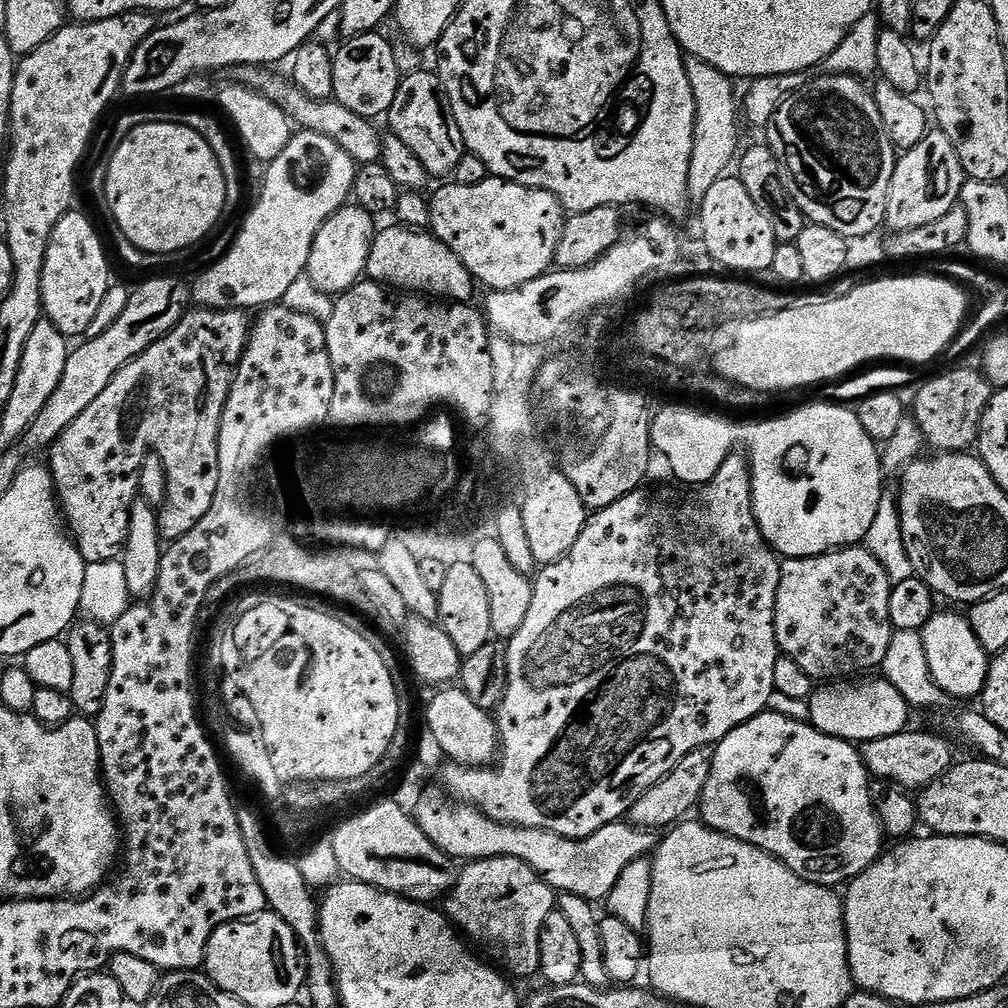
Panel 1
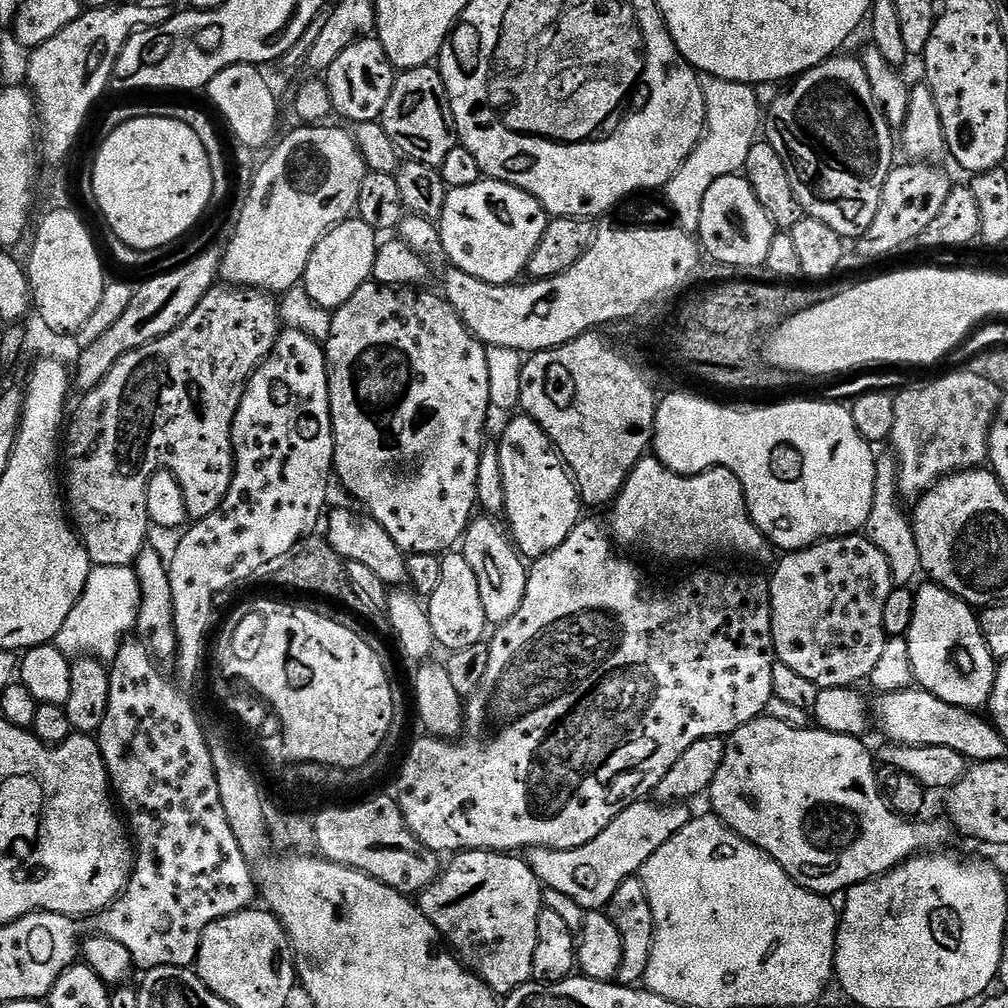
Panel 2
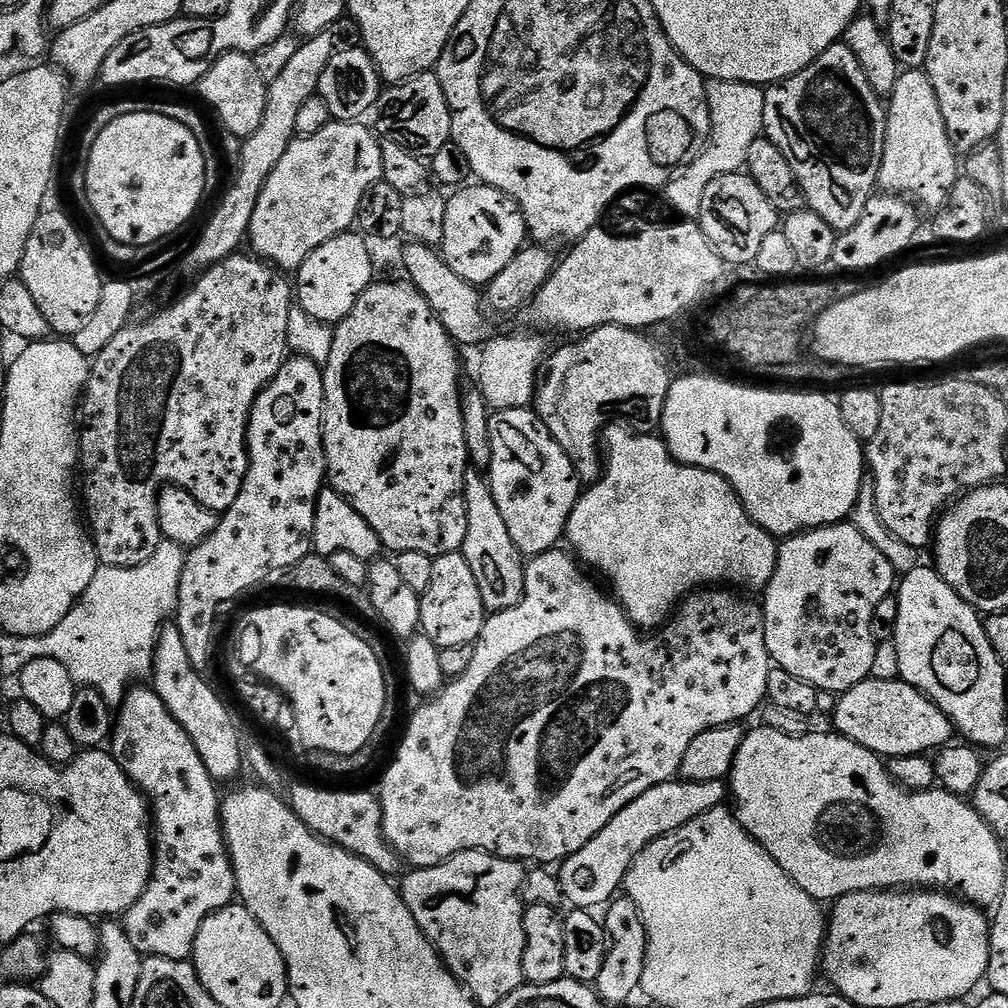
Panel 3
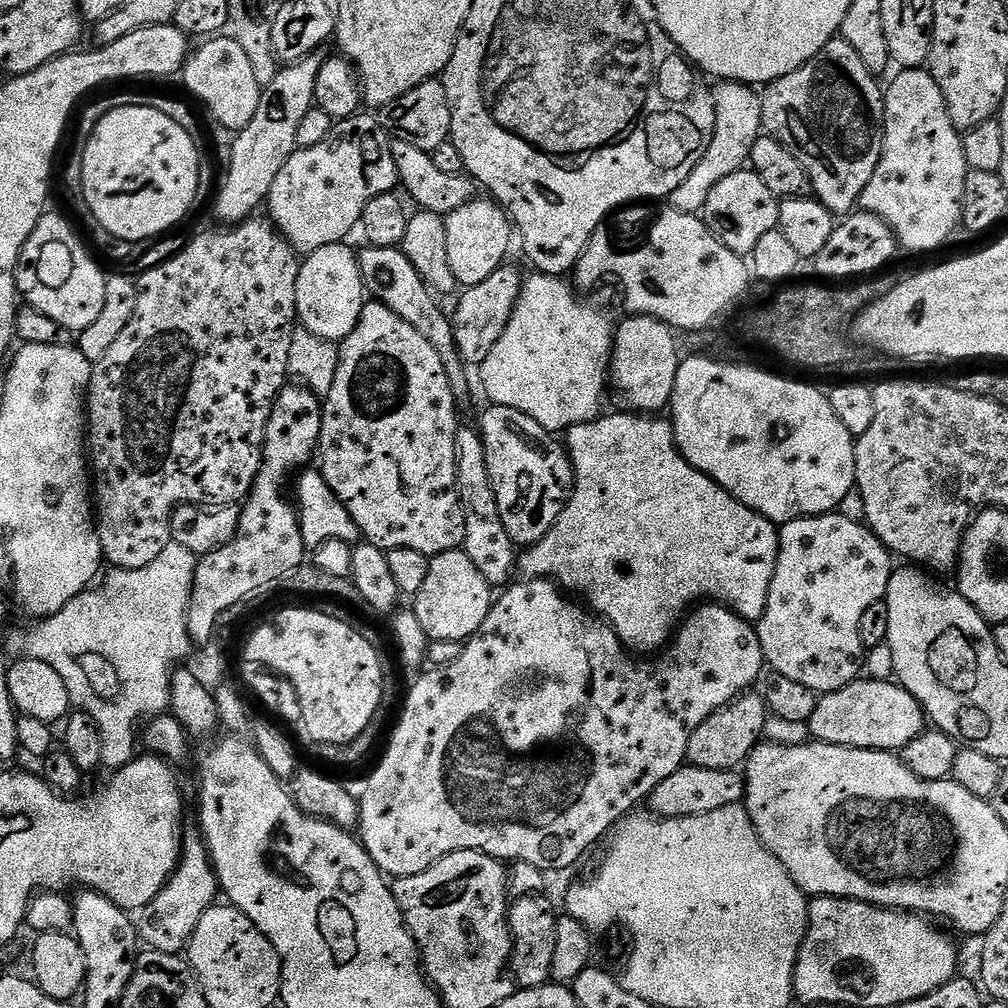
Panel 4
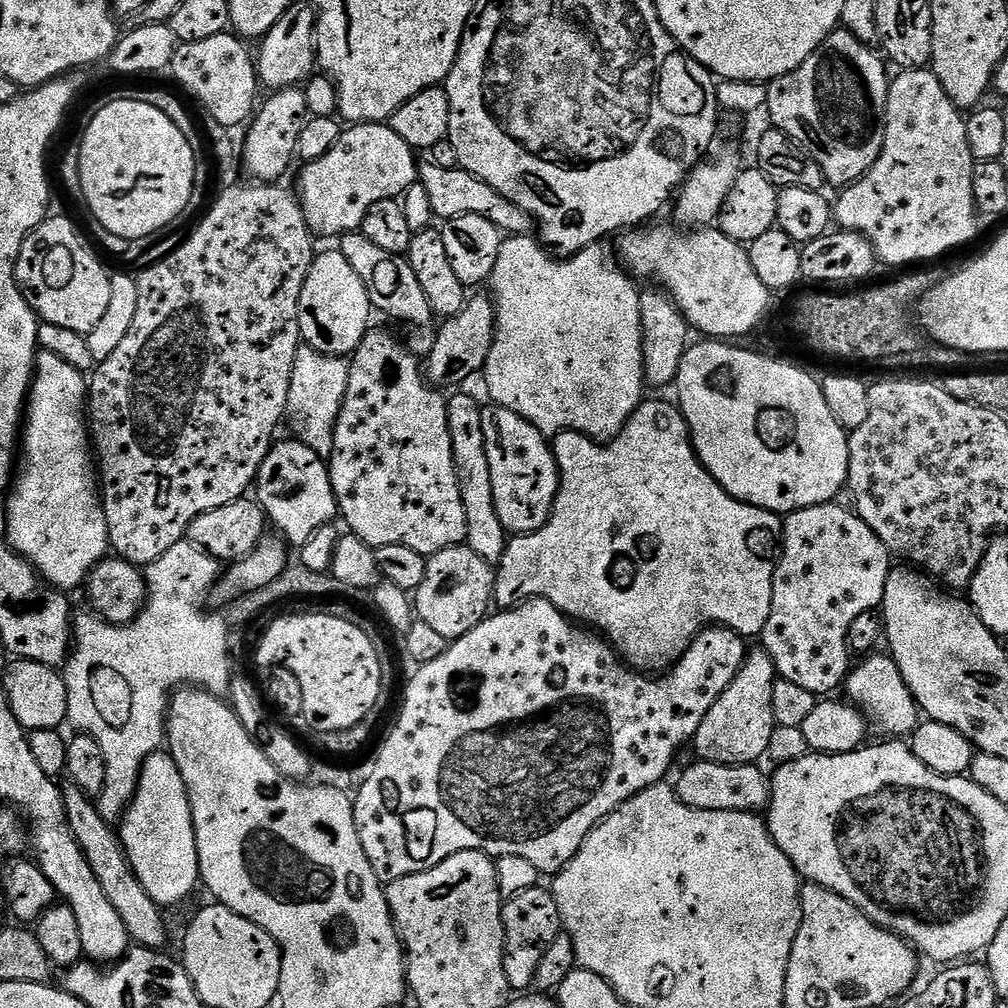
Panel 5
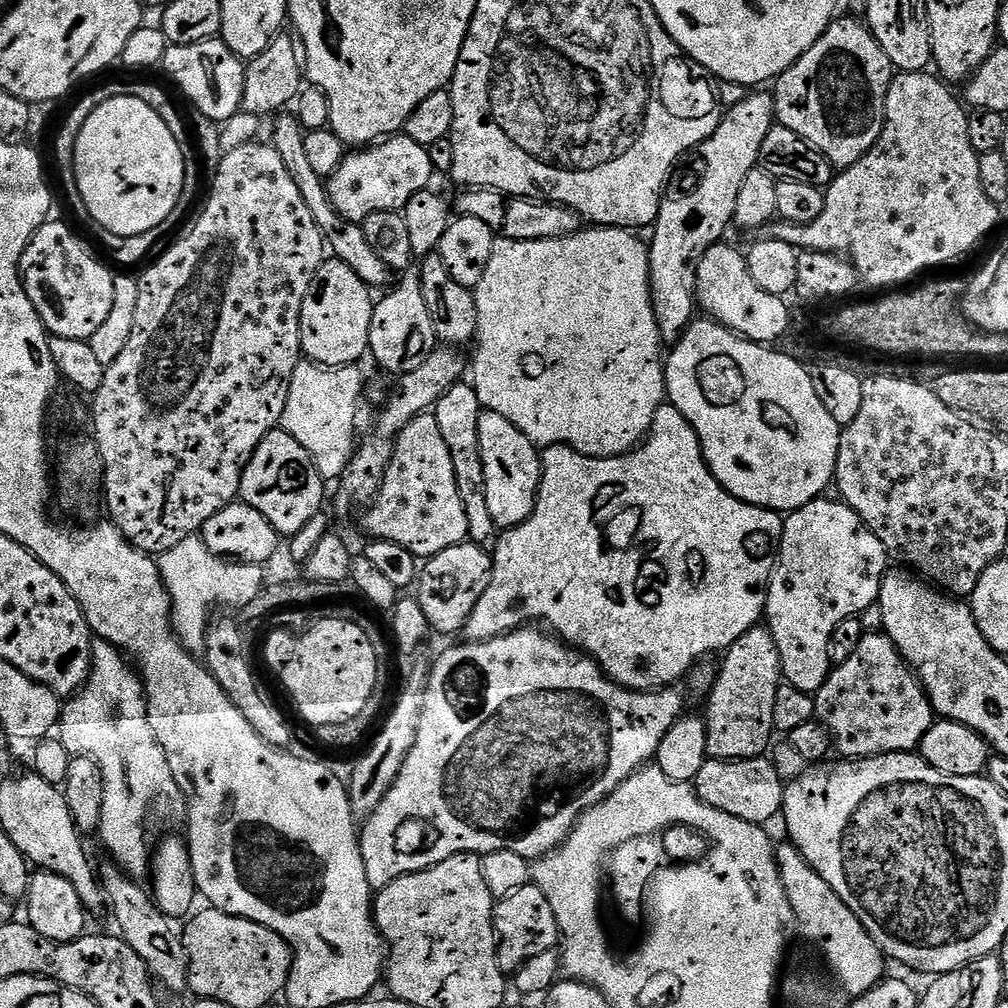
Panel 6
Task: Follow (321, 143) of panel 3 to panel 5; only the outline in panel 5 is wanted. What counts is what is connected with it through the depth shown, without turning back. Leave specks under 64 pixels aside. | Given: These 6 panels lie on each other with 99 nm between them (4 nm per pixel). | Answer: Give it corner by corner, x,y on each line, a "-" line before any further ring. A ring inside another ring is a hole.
387,123
345,127
338,142
322,158
307,161
300,172
298,199
309,230
317,237
333,238
357,231
374,202
403,197
403,192
417,183
416,156

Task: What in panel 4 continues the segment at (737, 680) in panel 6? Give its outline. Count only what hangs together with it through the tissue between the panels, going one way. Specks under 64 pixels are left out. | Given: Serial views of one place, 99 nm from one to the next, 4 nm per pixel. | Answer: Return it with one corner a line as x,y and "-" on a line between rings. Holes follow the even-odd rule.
745,694
739,700
733,700
727,708
718,710
694,734
690,734
687,763
702,770
736,770
747,761
750,753
761,743
764,734
764,723
769,713
764,706
763,695

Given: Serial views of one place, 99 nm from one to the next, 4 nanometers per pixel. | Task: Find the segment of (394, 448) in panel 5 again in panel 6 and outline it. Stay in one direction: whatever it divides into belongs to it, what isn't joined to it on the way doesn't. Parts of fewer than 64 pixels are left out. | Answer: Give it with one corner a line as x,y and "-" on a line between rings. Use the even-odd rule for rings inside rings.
435,415
415,416
400,432
380,492
364,514
364,528
369,537
398,542
398,546
406,546
406,550
418,558
437,556
442,554
442,550
450,550
450,546
458,546
468,540
466,506
462,506
462,494
458,494
458,482
454,478
454,462

